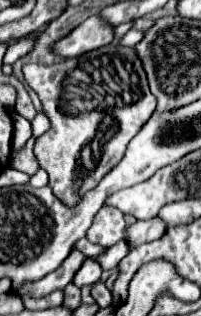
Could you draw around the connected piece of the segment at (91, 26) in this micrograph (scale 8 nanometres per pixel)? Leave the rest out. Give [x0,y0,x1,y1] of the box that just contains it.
[54,16,114,58]

